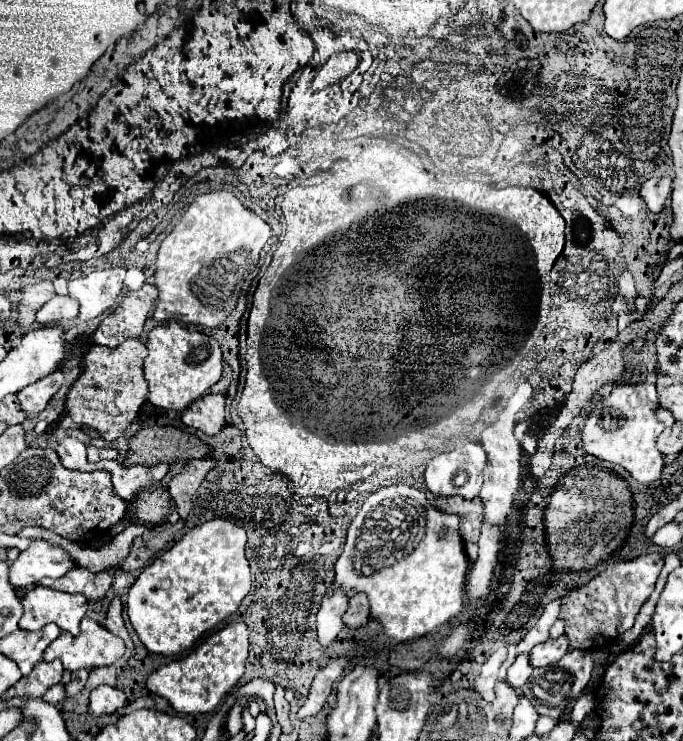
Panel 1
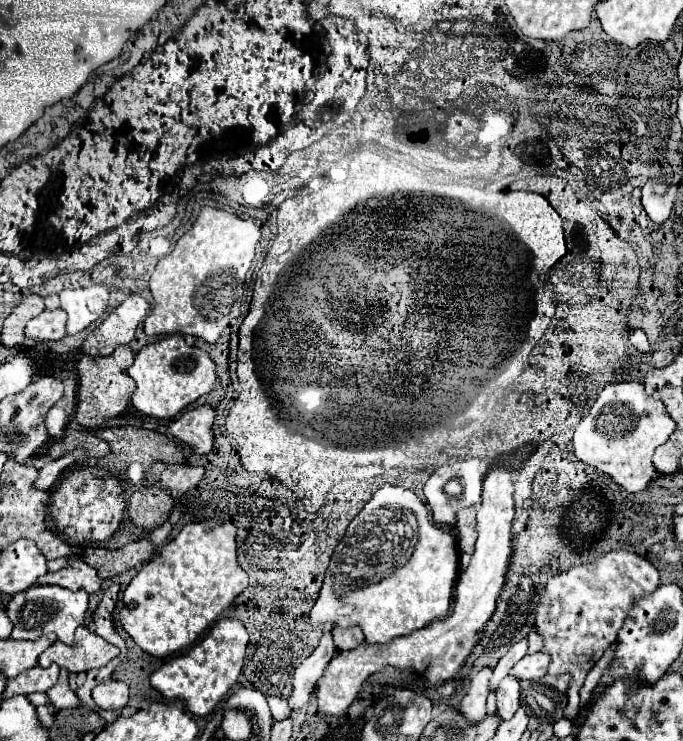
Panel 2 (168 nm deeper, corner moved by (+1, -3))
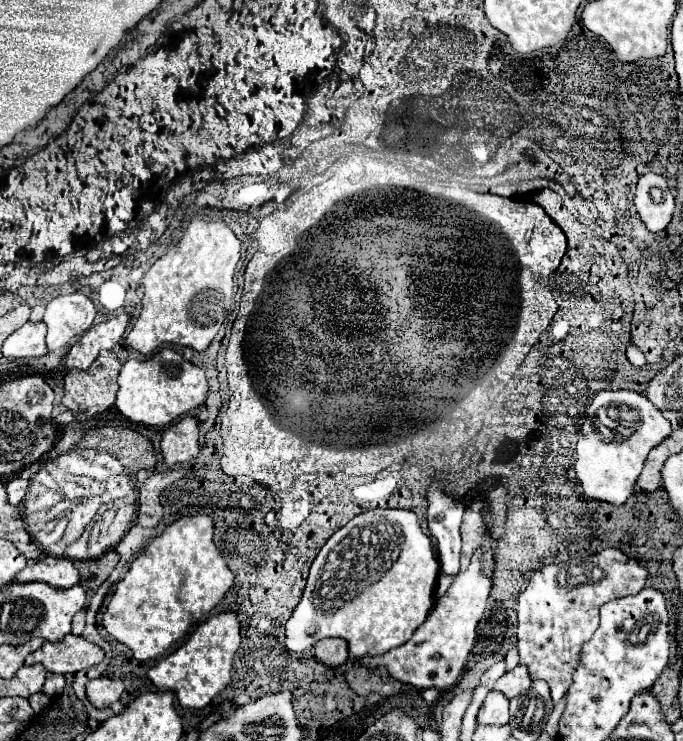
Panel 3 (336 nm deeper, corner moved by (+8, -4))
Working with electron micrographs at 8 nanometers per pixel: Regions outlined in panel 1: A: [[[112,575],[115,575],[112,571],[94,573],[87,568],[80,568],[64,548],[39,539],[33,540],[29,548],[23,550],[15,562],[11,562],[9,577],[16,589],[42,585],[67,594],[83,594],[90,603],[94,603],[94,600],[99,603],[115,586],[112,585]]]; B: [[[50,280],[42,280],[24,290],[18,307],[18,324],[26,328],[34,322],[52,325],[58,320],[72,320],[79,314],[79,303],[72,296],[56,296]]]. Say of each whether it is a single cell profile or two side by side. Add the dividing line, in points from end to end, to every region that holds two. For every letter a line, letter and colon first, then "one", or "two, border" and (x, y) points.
A: two, border (77, 567), (60, 577), (44, 577), (39, 584)
B: two, border (55, 296), (35, 314), (36, 321)

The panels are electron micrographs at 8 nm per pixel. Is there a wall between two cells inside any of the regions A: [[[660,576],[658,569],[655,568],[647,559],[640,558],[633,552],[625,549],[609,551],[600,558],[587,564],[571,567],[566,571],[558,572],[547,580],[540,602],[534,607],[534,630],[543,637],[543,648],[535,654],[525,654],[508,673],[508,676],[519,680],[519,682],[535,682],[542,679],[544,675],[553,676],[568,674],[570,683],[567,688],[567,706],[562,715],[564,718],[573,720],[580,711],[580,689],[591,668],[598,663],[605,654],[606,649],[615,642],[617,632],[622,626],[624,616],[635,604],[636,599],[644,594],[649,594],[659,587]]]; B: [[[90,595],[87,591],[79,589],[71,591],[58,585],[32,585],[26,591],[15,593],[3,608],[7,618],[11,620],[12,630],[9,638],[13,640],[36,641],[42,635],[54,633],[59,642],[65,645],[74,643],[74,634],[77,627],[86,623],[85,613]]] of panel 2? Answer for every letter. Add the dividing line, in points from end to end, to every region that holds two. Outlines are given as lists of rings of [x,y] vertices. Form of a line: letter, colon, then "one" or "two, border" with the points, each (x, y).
A: two, border (540, 651), (545, 653), (549, 659), (546, 667), (547, 673)
B: one

